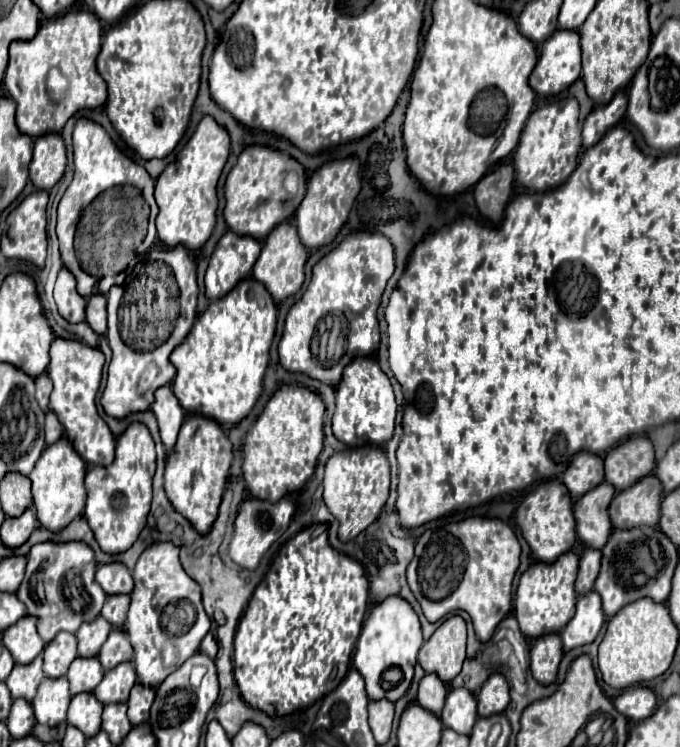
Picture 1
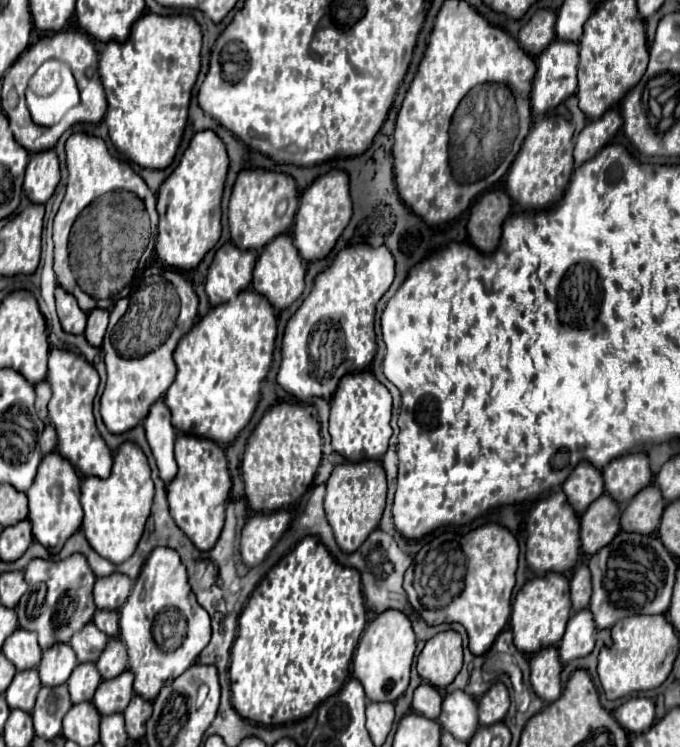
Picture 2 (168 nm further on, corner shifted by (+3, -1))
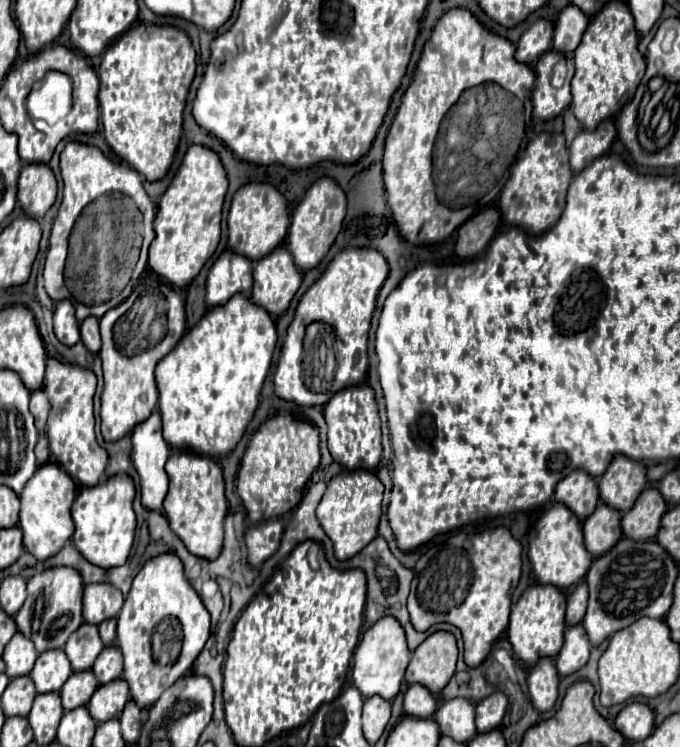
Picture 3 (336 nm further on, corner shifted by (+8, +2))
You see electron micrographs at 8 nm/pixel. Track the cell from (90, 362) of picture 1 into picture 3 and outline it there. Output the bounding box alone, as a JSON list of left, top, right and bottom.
[43,358,107,486]

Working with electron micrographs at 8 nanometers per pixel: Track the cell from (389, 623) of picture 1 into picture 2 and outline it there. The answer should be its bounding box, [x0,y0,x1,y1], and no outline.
[352,611,416,701]

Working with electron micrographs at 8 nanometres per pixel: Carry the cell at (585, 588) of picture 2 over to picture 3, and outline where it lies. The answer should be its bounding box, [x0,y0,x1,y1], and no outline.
[567,582,587,626]

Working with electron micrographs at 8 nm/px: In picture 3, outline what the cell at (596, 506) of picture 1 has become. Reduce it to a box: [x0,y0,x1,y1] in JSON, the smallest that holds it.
[583,502,623,558]

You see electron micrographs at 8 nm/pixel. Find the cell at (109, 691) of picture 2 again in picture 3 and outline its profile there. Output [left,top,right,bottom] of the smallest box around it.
[87,678,129,722]

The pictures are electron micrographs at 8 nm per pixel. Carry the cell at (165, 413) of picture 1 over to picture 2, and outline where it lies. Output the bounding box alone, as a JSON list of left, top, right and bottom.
[144,401,178,485]

